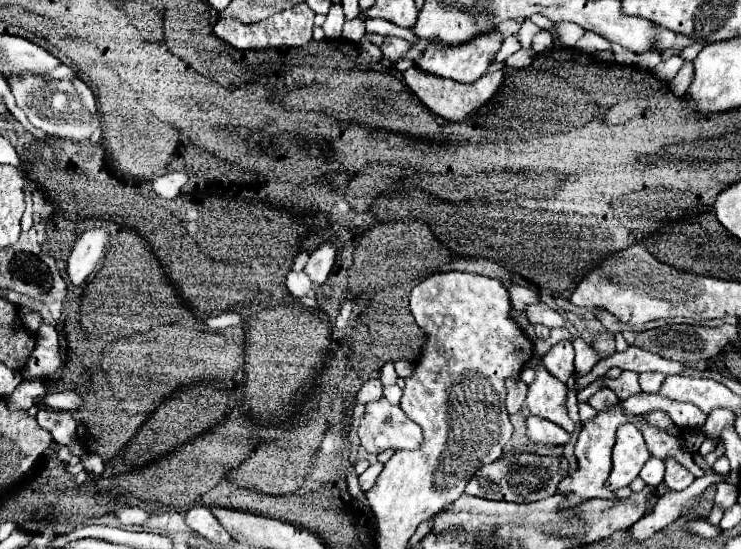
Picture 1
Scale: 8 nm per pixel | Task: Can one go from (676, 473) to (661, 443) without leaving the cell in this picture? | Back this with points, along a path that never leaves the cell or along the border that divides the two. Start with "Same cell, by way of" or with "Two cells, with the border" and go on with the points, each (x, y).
Two cells, with the border (664, 459), (666, 456), (673, 455), (673, 458), (676, 458), (683, 466), (686, 466), (692, 472), (692, 475), (695, 475), (696, 479)

